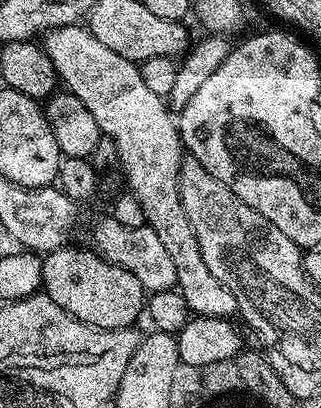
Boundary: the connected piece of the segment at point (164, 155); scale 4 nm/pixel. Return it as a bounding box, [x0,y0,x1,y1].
[41,24,237,319]

